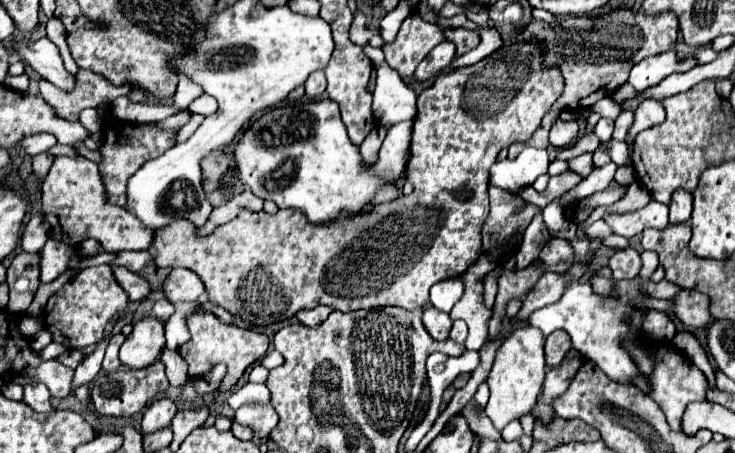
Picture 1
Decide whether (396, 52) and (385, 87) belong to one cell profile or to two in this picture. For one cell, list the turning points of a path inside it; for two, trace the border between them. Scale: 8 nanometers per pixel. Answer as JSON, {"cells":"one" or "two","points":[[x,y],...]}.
{"cells":"two","points":[[381,48],[385,54],[385,61],[390,65],[390,68],[396,70],[396,72],[403,79]]}

